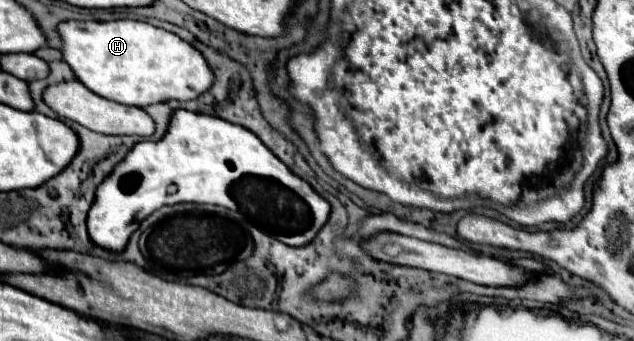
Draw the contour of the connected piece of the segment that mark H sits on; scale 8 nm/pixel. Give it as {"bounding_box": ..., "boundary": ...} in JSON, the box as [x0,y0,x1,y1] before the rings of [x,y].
{"bounding_box":[57,20,213,106],"boundary":[[[67,20],[57,26],[59,38],[63,42],[61,56],[71,66],[75,78],[85,84],[91,92],[115,100],[119,104],[127,106],[143,106],[143,104],[155,104],[155,102],[167,102],[167,100],[193,100],[195,96],[201,96],[211,88],[213,72],[207,68],[207,62],[203,60],[203,54],[191,48],[187,42],[179,40],[175,34],[155,28],[147,22],[137,20],[115,20],[115,22],[77,22]]]}

